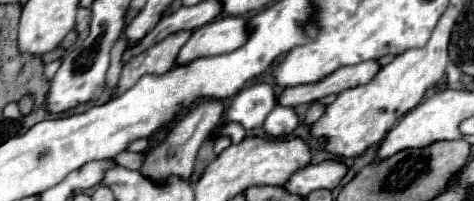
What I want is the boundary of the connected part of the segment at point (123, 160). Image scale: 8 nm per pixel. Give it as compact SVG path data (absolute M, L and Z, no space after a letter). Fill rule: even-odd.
M123 151L119 153L117 157L113 157L121 167L127 167L127 169L139 169L143 165L143 161L147 159L147 151L143 153L131 153L131 151Z

